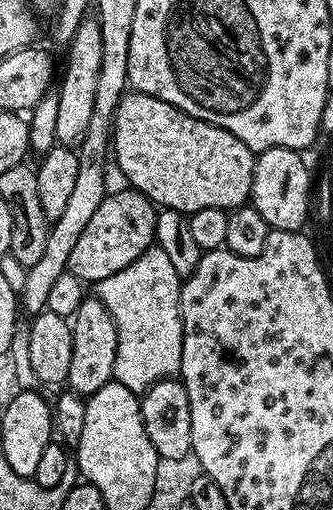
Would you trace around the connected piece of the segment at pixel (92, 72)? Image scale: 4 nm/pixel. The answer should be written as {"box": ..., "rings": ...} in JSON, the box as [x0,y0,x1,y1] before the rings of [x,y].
{"box":[55,18,103,149],"rings":[[[86,18],[79,25],[74,38],[67,47],[69,57],[65,60],[65,73],[60,73],[58,94],[59,110],[56,111],[55,138],[62,148],[78,149],[91,123],[95,106],[95,89],[99,83],[99,66],[103,66],[103,34],[96,19]]]}

